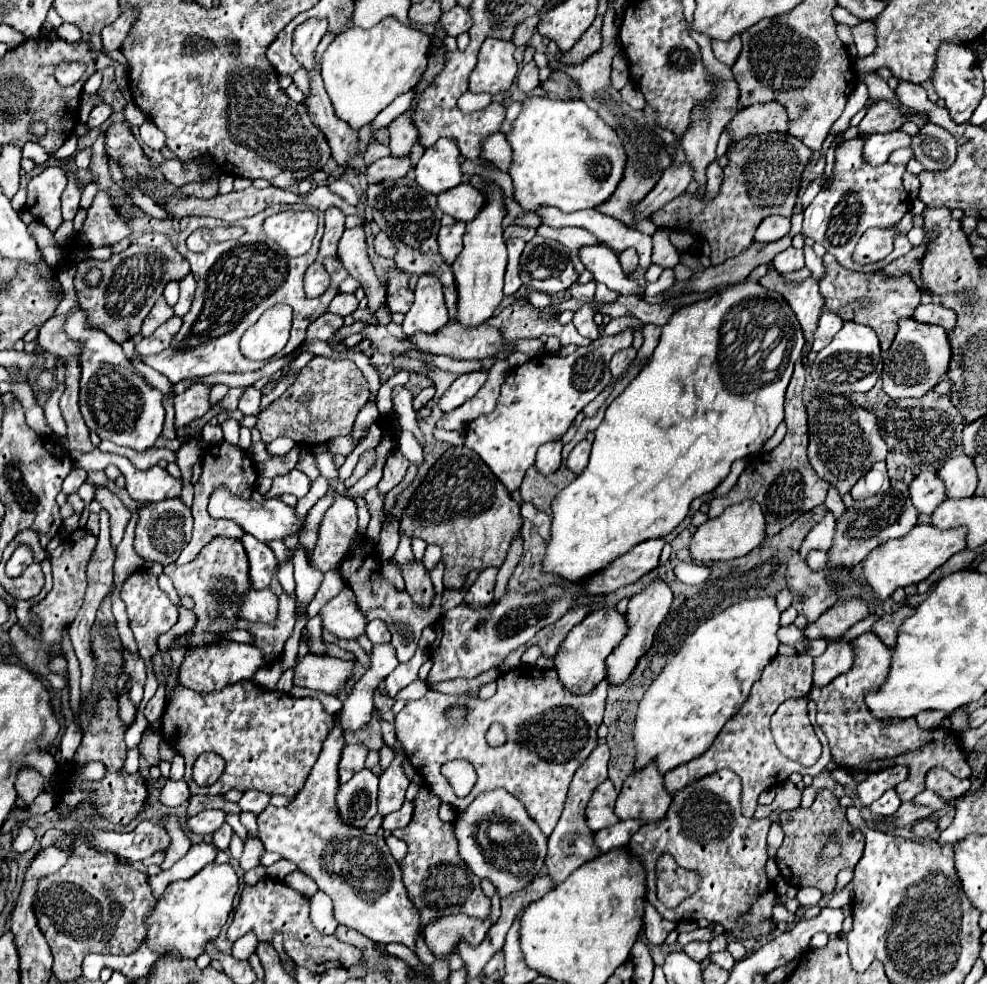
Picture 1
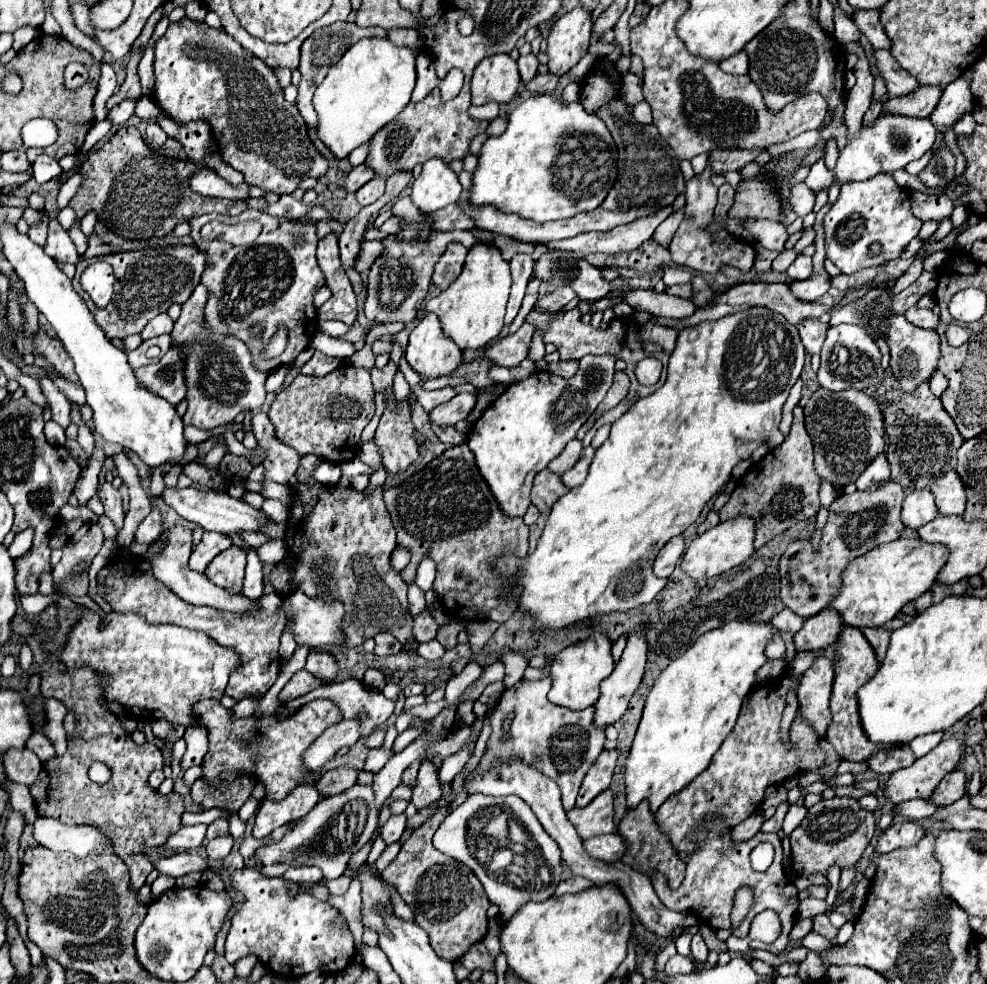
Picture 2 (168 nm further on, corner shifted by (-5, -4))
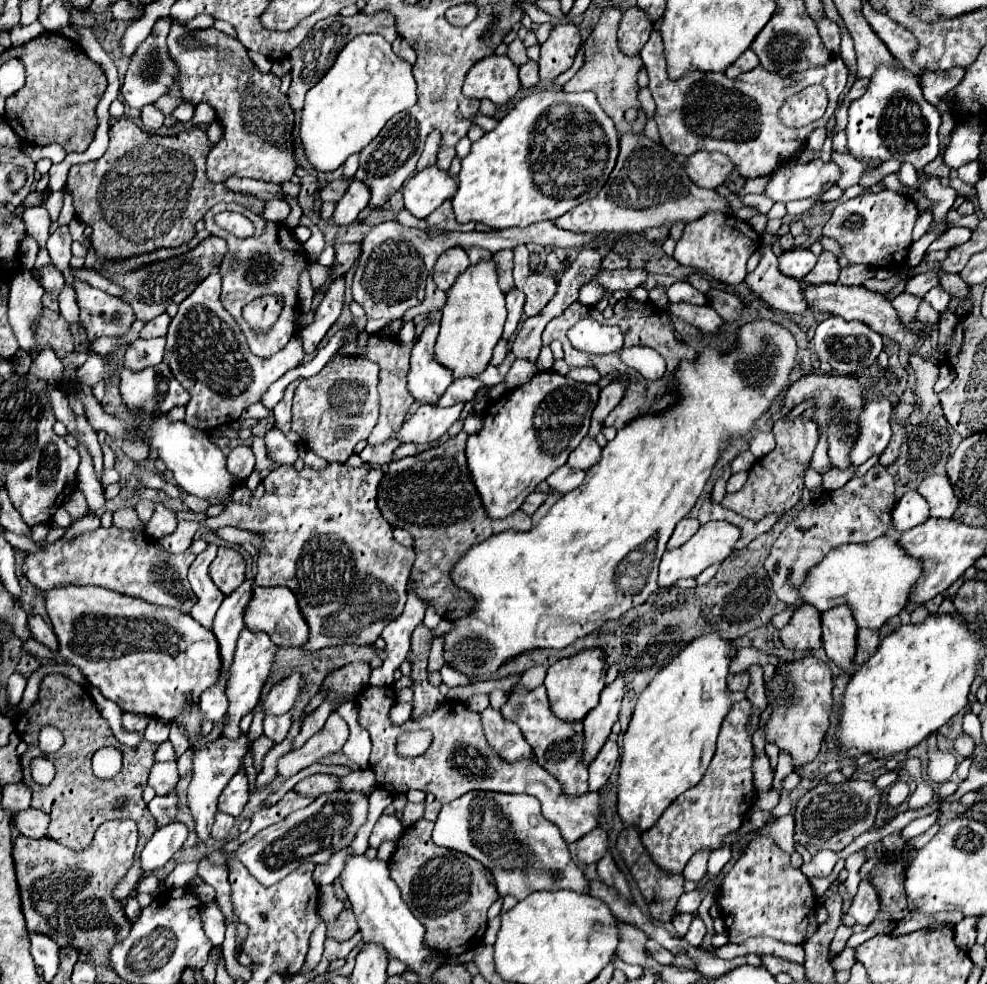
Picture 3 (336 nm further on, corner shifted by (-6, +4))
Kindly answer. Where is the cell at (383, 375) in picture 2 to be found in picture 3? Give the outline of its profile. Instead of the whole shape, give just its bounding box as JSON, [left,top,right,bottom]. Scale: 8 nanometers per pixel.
[366,336,414,446]

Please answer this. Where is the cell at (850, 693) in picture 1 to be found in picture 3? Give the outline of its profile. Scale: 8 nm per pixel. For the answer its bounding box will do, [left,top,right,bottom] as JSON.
[822,606,856,672]

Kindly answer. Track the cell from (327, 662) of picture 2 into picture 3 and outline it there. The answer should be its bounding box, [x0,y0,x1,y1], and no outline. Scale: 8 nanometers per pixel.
[264,714,292,742]

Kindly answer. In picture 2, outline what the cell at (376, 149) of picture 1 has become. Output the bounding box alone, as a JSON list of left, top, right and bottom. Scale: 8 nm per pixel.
[343,164,373,192]

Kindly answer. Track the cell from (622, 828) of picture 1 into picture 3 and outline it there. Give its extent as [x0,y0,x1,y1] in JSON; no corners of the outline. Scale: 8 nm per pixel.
[578,828,608,864]

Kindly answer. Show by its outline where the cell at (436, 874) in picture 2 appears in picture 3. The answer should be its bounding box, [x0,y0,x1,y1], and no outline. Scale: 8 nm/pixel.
[390,820,498,956]

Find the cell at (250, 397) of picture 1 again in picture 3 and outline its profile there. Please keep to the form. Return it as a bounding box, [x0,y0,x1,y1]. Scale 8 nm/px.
[264,428,298,464]

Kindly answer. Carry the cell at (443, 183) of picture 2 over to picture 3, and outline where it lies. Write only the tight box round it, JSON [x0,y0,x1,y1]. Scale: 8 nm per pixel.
[404,90,618,230]

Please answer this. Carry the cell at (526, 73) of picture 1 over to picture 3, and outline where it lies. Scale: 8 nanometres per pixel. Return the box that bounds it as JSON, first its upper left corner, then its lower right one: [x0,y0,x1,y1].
[508,38,528,66]

